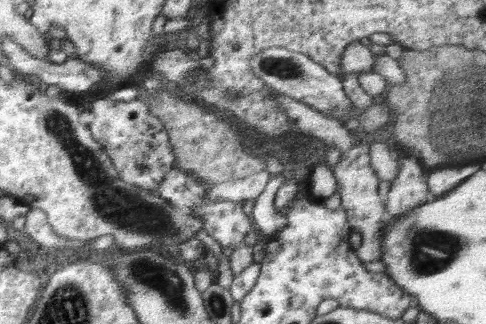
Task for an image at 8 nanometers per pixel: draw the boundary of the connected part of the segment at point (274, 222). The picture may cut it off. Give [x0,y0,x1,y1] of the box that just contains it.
[250,172,287,236]

